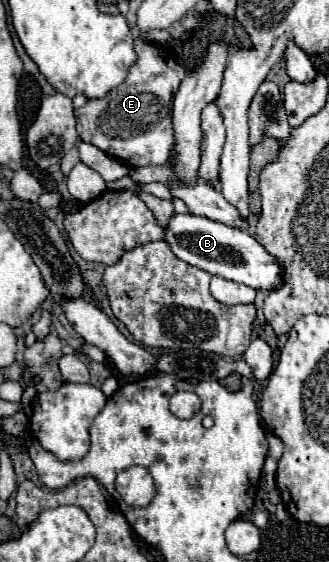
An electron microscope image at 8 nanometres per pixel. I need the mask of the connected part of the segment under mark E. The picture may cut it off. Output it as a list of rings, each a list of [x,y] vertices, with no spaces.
[[[135,39],[133,47],[137,61],[129,67],[125,81],[105,97],[89,99],[81,109],[75,109],[75,115],[81,117],[81,139],[95,143],[95,147],[129,167],[165,165],[173,147],[171,103],[181,79],[185,79],[185,69],[159,45]]]

